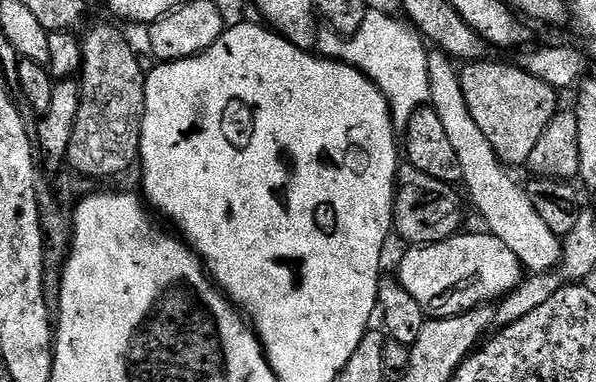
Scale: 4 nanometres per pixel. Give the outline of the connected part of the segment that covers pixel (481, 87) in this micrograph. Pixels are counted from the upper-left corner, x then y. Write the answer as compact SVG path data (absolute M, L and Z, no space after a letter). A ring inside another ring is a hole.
M489 62L467 63L460 68L463 101L467 101L467 109L471 111L471 117L475 117L475 125L483 129L483 137L491 141L491 149L495 149L502 164L510 168L520 163L521 166L528 164L531 149L535 149L539 137L559 110L558 88L547 85L547 81L539 81L539 77L531 77L531 73L512 62Z

